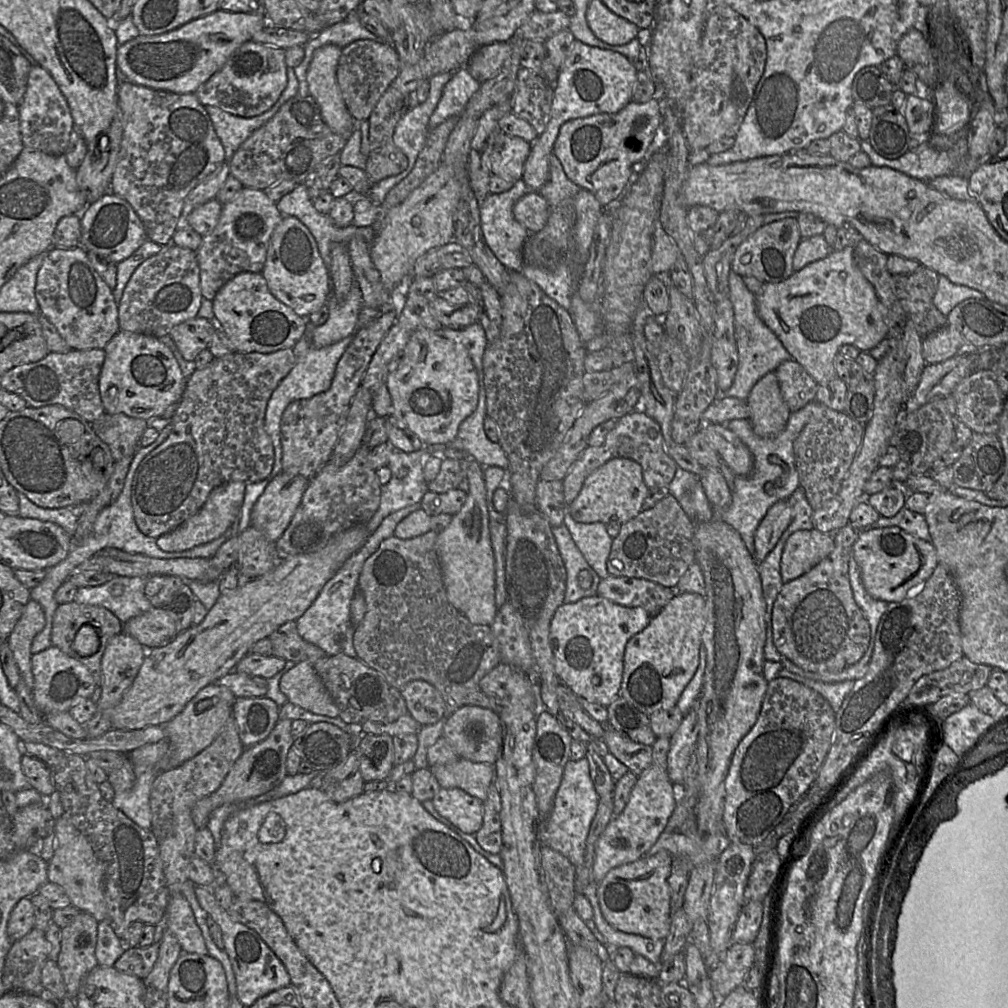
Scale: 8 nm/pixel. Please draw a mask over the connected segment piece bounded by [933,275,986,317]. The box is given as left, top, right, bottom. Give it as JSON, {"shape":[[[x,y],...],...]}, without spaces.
{"shape":[[[938,275],[938,288],[933,297],[935,307],[947,317],[950,311],[966,299],[985,299],[985,295],[973,288],[952,283],[944,275]]]}

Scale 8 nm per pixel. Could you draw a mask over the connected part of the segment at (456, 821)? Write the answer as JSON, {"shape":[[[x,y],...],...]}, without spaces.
{"shape":[[[441,788],[431,800],[437,812],[466,834],[475,835],[483,825],[484,802],[460,788]]]}

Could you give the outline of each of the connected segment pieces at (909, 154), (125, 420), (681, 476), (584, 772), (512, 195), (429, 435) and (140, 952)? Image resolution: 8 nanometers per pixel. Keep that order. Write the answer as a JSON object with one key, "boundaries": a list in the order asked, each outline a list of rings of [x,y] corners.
{"boundaries":[[[[961,137],[948,149],[937,149],[928,140],[916,149],[907,151],[898,159],[887,159],[872,148],[869,140],[862,140],[861,150],[866,153],[873,166],[889,167],[912,178],[930,181],[939,176],[950,175],[968,154],[967,137]]],[[[104,413],[92,422],[92,429],[102,442],[108,445],[115,461],[133,456],[140,439],[148,427],[148,421],[125,414]]],[[[677,467],[668,491],[691,520],[708,522],[713,518],[713,511],[699,476]]],[[[584,757],[578,761],[569,760],[555,797],[553,810],[547,818],[540,821],[539,841],[541,844],[563,854],[576,868],[583,865],[587,837],[599,803],[600,797],[591,779],[588,759]]],[[[518,180],[509,191],[499,194],[490,193],[479,206],[481,230],[485,243],[498,261],[509,271],[520,271],[523,264],[523,246],[530,234],[514,218],[513,206],[521,197],[528,194],[529,191],[530,189],[524,181]]],[[[427,328],[412,333],[398,368],[388,375],[386,384],[393,404],[392,416],[429,448],[452,442],[460,424],[478,403],[478,374],[467,349]]],[[[154,942],[147,947],[133,947],[126,949],[116,960],[114,967],[126,974],[144,979],[152,970],[159,952],[159,943]]]]}

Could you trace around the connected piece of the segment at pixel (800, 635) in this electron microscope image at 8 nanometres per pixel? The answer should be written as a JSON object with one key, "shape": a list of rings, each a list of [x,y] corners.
{"shape":[[[850,523],[833,536],[833,551],[810,571],[782,585],[772,609],[773,643],[777,651],[795,665],[809,672],[840,672],[859,661],[870,641],[870,625],[856,604],[848,576],[848,561],[860,530]]]}

